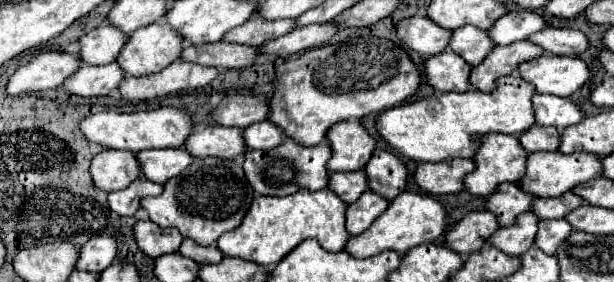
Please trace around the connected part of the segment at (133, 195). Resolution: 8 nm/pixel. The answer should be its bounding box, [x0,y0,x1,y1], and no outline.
[108,178,164,216]

